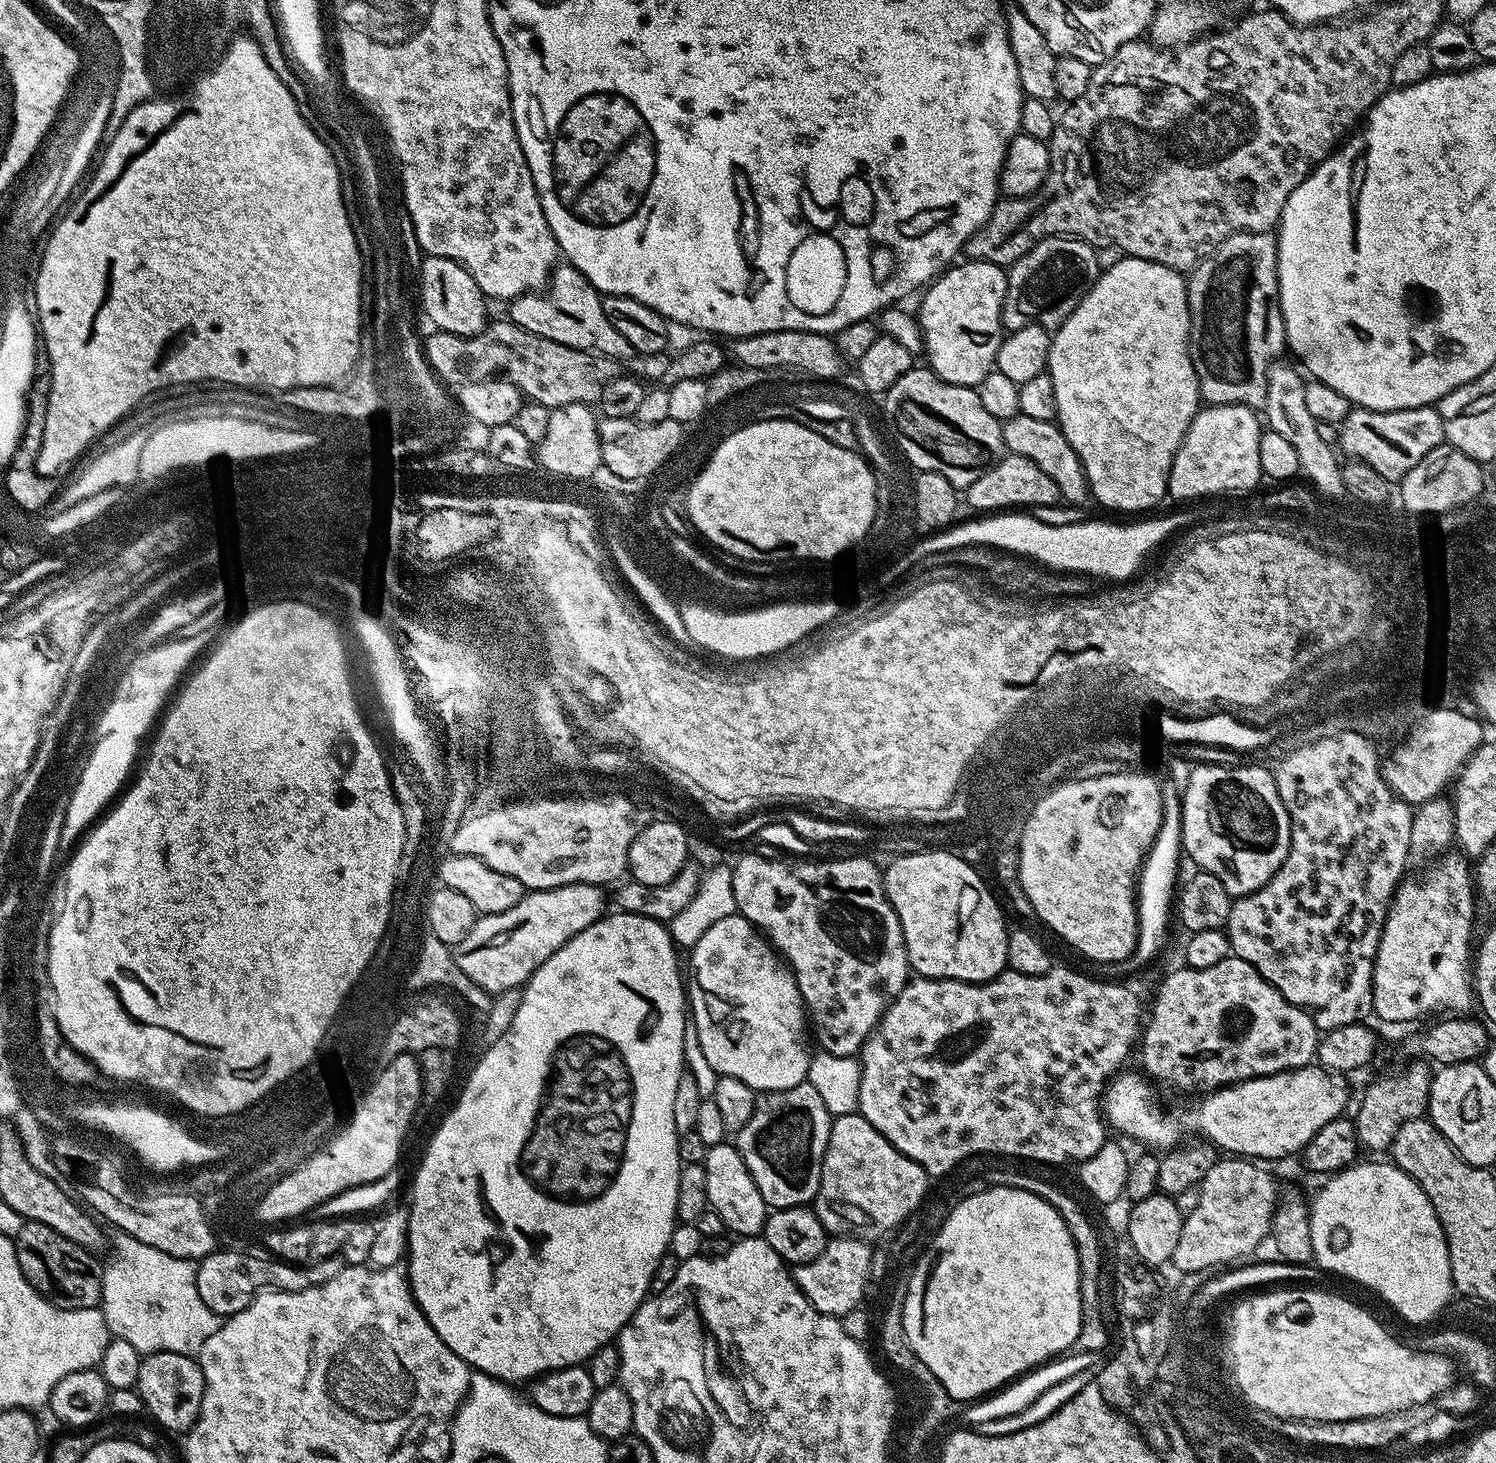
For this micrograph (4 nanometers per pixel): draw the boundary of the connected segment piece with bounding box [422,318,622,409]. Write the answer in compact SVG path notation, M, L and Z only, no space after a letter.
M508 318L493 319L487 328L473 336L439 330L432 334L429 340L423 341L423 356L445 385L461 386L503 378L519 388L531 403L549 409L565 408L571 404L595 405L603 394L603 388L622 376L621 365L614 358L540 337L513 324Z

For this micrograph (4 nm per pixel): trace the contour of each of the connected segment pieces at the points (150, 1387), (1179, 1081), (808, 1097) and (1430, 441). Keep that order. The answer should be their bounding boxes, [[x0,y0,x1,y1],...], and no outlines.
[[135,1352,204,1434],[1142,956,1318,1094],[734,1082,833,1209],[1338,407,1445,482]]

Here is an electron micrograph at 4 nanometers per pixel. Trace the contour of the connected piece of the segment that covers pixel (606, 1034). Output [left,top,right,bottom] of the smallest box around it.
[406,910,686,1386]

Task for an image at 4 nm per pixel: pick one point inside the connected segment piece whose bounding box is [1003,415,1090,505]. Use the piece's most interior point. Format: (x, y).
(1043, 443)

